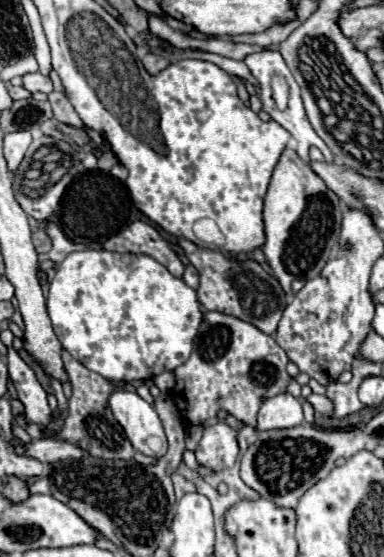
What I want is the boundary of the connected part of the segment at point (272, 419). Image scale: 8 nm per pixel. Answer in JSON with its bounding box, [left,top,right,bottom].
[258,392,304,430]

